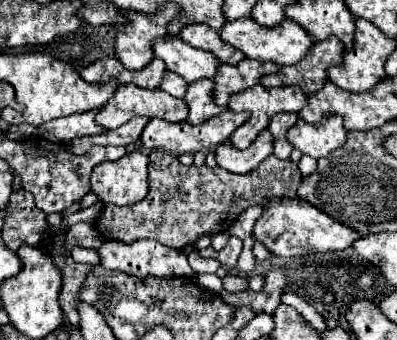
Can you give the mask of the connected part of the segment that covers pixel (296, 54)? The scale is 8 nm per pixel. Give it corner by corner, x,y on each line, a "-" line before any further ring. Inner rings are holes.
240,17
236,21
228,21
220,29
220,37
224,43
242,51
248,59
272,61
280,67
282,65
294,65
294,61
300,61
306,55
306,49
310,49
310,45
312,45
312,41
310,41
310,37
306,37
304,29
298,23
290,21
288,17
282,19
282,23
278,23
274,27
262,27
252,17

